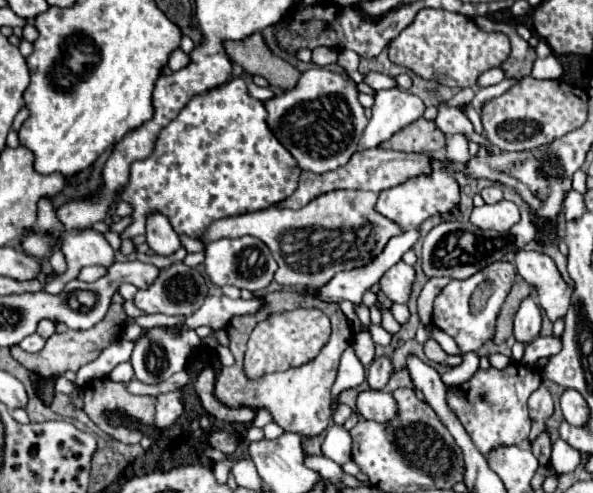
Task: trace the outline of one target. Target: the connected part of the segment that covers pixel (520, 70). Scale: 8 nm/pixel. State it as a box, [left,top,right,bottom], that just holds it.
[474,18,536,78]

